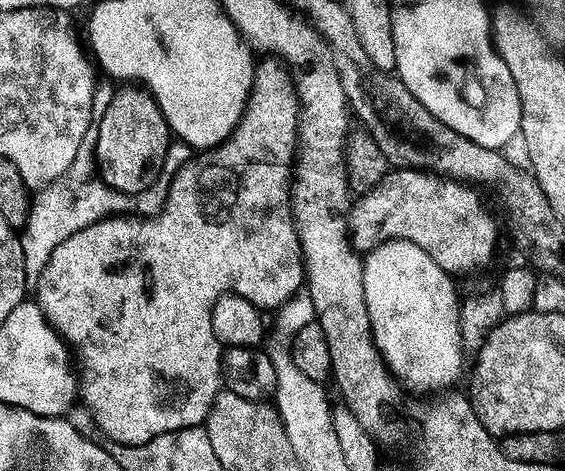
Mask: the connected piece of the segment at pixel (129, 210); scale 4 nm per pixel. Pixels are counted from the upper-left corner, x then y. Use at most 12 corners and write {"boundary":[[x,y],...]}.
{"boundary":[[96,135],[31,199],[19,233],[24,282],[37,279],[66,238],[115,215],[156,215],[190,159],[169,143],[141,192],[96,178]]}

